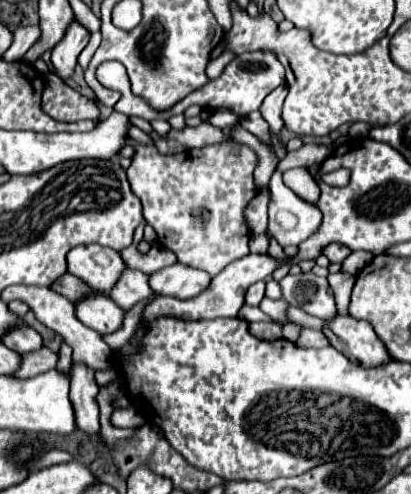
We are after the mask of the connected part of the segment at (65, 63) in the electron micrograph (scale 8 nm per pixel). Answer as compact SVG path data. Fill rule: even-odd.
M76 19L68 25L68 31L64 33L64 39L52 49L52 65L56 69L56 73L66 79L72 75L76 59L80 55L80 51L86 47L90 39L90 31L86 27L82 27Z

